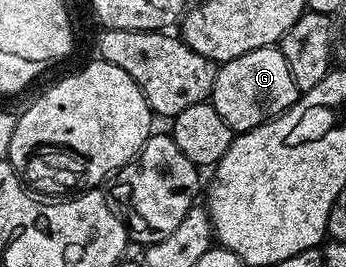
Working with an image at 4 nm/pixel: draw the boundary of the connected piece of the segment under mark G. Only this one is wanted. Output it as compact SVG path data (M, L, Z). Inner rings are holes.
M273 45L245 52L245 56L222 63L216 69L209 101L221 112L221 120L229 124L232 132L242 132L284 114L299 99L300 93L282 49Z

